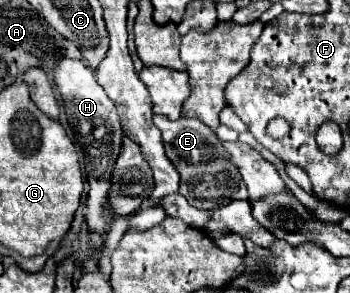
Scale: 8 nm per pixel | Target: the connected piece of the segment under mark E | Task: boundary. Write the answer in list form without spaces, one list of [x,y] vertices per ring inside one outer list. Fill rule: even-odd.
[[[155,115],[153,121],[163,133],[165,153],[169,155],[177,171],[181,171],[183,181],[179,193],[189,201],[189,205],[197,209],[212,210],[217,205],[216,201],[229,203],[229,201],[248,199],[247,187],[241,182],[237,167],[231,163],[215,163],[215,161],[229,161],[229,155],[223,149],[221,139],[209,127],[205,127],[199,119],[191,119],[191,117],[181,117],[179,121],[171,121],[165,115]]]

